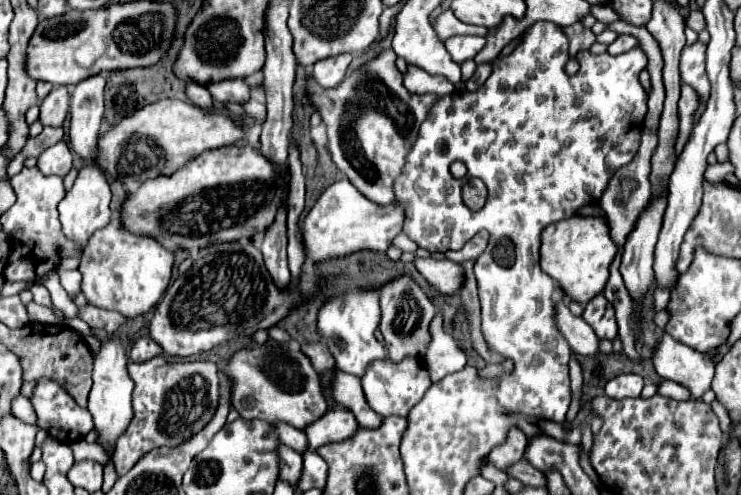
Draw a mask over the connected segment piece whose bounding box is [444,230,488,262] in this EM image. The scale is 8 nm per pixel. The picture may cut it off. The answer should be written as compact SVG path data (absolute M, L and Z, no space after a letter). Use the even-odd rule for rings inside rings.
M482 230L482 232L478 232L472 240L468 240L468 242L464 244L464 248L462 248L462 250L458 250L458 252L448 250L444 256L446 256L448 260L452 260L452 262L476 260L476 258L478 258L478 254L482 254L482 250L486 248L486 242L488 242L488 234Z

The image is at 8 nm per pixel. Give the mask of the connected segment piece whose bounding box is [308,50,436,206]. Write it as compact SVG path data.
M384 50L378 58L364 64L350 78L342 80L334 90L322 90L314 80L310 80L308 84L312 104L322 114L322 120L326 124L328 150L332 154L334 164L338 166L340 172L346 174L346 178L356 186L356 190L362 196L366 196L372 202L378 202L380 206L392 204L392 198L394 198L392 182L400 174L404 166L404 158L410 152L410 144L418 134L418 126L424 122L436 98L436 94L410 94L402 86L402 74L394 66L394 60L396 60L396 54L392 50Z

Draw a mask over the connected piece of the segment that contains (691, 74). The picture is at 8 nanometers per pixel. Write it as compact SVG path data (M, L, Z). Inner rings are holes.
M696 42L692 46L686 46L682 50L682 58L680 58L680 78L684 84L692 86L694 92L700 98L700 106L694 112L694 124L698 122L698 118L702 116L704 108L706 108L706 100L710 96L710 80L706 74L706 46Z

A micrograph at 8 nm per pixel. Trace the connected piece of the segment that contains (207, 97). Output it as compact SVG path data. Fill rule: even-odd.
M196 82L186 84L186 94L188 94L188 98L192 100L192 104L198 106L198 108L210 110L210 108L214 106L212 94L210 94L210 92L206 90L206 86L202 86L202 84L196 84Z

